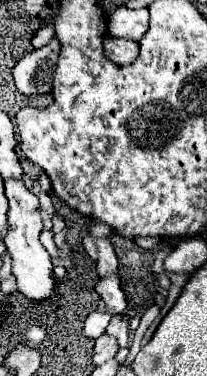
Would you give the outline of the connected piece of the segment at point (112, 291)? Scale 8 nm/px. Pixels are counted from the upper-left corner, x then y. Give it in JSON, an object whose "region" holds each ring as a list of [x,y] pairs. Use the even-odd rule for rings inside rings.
{"region":[[[111,274],[107,278],[101,278],[97,282],[97,294],[105,302],[105,306],[111,308],[111,310],[115,310],[117,314],[121,314],[127,308],[123,290],[119,288],[119,276],[117,274]]]}

